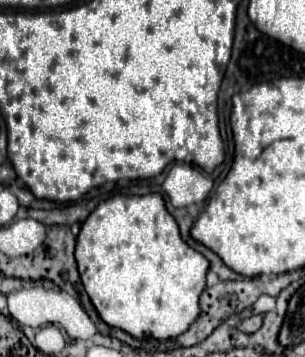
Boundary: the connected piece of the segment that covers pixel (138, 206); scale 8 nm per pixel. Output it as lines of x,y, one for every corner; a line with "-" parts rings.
160,194
112,196
86,218
76,240
76,260
82,284
100,318
134,338
170,340
186,332
200,314
200,294
206,286
208,260
192,250
178,232
178,224
164,206

